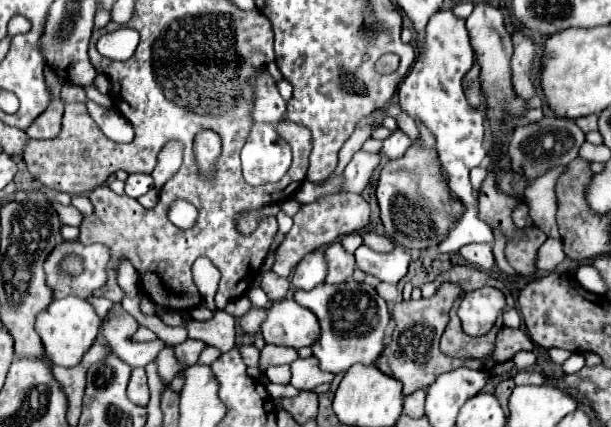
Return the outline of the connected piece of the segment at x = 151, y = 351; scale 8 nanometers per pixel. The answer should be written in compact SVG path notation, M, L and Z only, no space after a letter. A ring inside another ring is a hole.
M121 304L111 306L109 314L103 318L103 324L101 324L101 334L111 344L113 354L119 356L123 362L127 362L131 368L147 366L167 346L163 340L153 340L143 344L135 342L131 338L135 330L137 330L135 318L127 314Z

